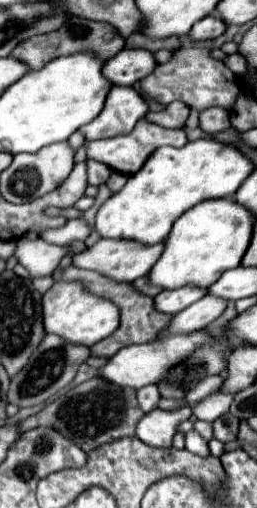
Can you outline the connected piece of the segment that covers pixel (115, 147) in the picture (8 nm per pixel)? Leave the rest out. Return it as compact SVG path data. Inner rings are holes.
M140 121L130 133L120 135L120 137L110 137L110 139L100 139L100 141L90 141L88 143L88 159L100 161L112 169L116 169L118 173L124 175L134 175L136 171L142 169L142 165L146 163L146 159L162 145L170 145L170 147L182 147L186 145L186 133L184 129L166 129L166 127L158 127L154 123L146 123Z

